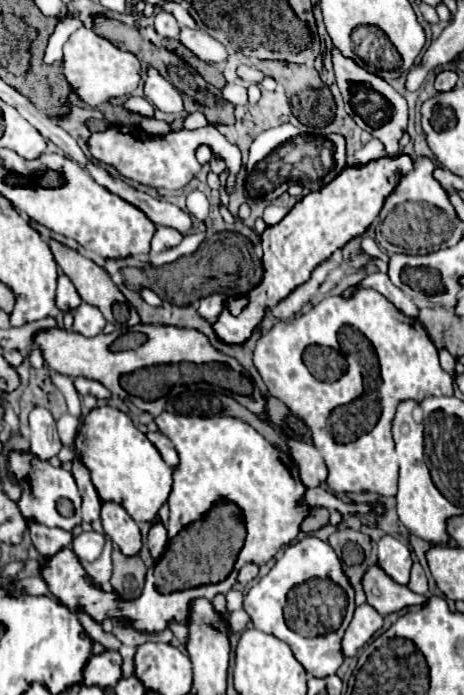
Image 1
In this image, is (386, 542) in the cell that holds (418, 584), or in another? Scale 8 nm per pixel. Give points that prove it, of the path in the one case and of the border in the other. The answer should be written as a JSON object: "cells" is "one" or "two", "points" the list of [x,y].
{"cells":"two","points":[[407,585],[410,580],[410,571],[414,559]]}

